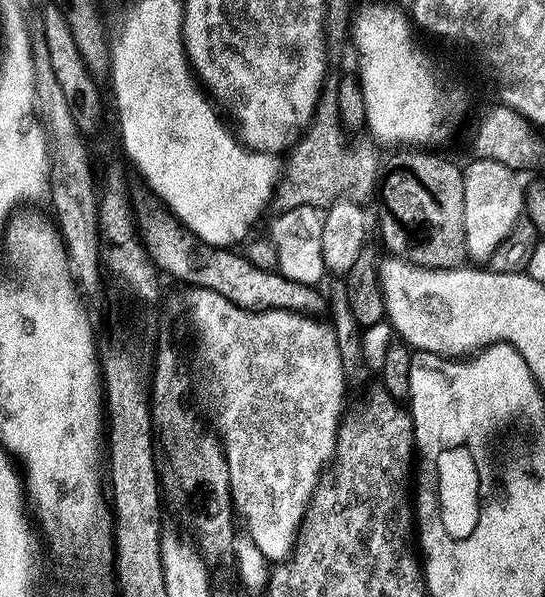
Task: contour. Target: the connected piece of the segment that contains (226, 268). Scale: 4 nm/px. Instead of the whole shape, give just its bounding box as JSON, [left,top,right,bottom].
[135,208,291,310]

